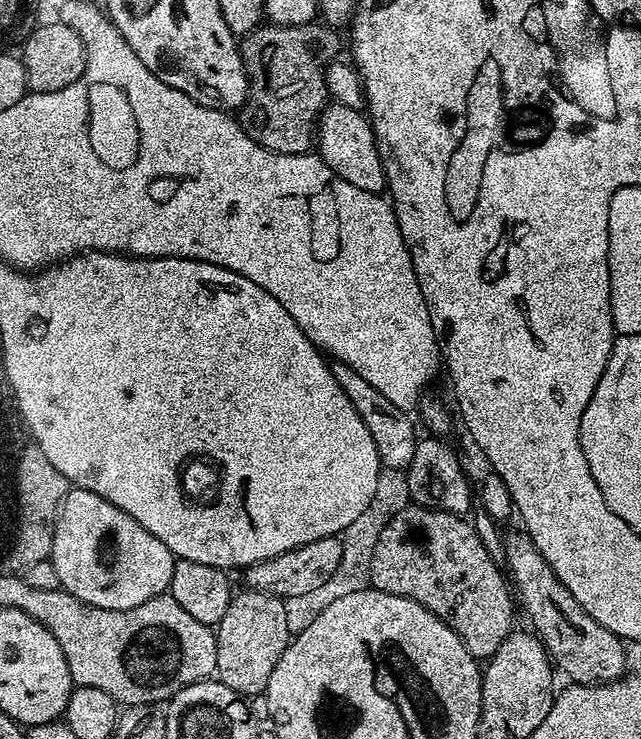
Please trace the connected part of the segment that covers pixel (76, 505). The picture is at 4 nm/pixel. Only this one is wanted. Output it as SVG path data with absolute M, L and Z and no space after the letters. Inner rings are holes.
M75 486L69 487L66 498L60 504L60 513L56 515L54 546L50 559L54 570L58 570L60 587L64 591L74 594L82 602L110 610L130 610L134 606L142 606L142 602L150 598L165 595L177 562L177 557L172 555L171 550L158 542L158 538L154 538L150 530L130 518L130 514L106 502L106 498Z

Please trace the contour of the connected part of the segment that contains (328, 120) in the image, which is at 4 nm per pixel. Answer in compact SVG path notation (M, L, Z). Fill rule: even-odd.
M335 102L329 103L321 112L318 121L318 127L314 133L315 143L320 144L318 155L324 161L326 166L330 166L330 170L336 172L336 177L345 184L356 186L358 190L366 190L367 192L383 193L386 188L384 178L384 167L382 166L382 158L380 157L380 148L376 145L376 135L372 129L372 121L359 108L351 108L350 106L342 106Z

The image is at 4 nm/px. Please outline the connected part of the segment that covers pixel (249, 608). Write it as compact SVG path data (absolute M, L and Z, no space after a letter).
M237 591L233 595L226 614L222 614L219 624L215 625L218 658L214 676L221 684L234 690L237 696L249 698L248 696L256 696L259 692L260 695L267 693L270 673L273 672L274 666L278 666L278 658L282 658L282 654L286 650L290 631L288 632L288 612L284 609L286 604L281 597L270 596L265 592L243 591Z

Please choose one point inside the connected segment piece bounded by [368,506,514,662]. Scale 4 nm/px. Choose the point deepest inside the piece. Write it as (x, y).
(435, 558)

